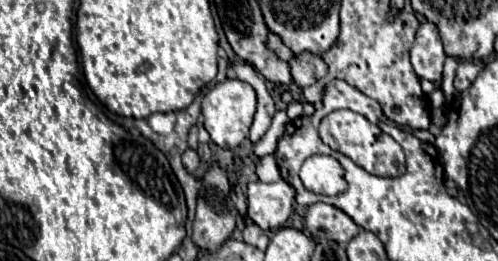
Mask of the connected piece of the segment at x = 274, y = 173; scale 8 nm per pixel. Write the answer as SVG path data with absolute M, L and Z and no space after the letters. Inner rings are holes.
M272 154L258 160L256 174L258 174L260 182L278 182L280 180L280 172L278 172L278 166L276 166L276 160Z

